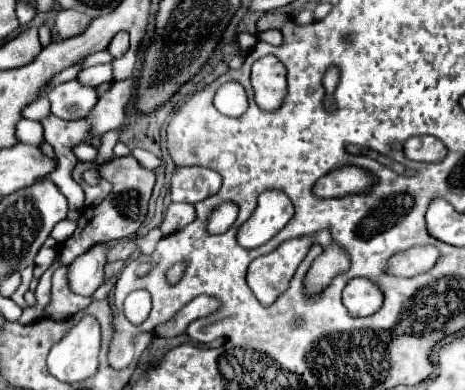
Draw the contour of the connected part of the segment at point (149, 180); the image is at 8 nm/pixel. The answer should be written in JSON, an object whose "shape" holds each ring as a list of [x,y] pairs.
{"shape":[[[126,155],[126,157],[114,157],[112,161],[104,163],[100,167],[100,175],[112,183],[110,195],[96,207],[84,207],[84,211],[80,213],[80,219],[78,219],[78,229],[74,231],[74,235],[68,241],[62,243],[62,247],[58,247],[58,255],[56,255],[54,263],[40,277],[40,283],[38,283],[38,289],[36,289],[36,299],[38,299],[36,305],[26,307],[22,317],[18,319],[18,323],[34,323],[36,319],[44,317],[44,307],[50,301],[50,279],[52,279],[52,273],[60,267],[60,263],[70,265],[78,255],[88,251],[94,243],[100,243],[100,241],[108,243],[108,241],[114,241],[114,239],[124,239],[124,237],[134,235],[138,231],[138,227],[142,225],[142,221],[146,219],[148,201],[150,201],[150,195],[152,195],[152,187],[156,183],[154,171],[142,167],[132,155]]]}

